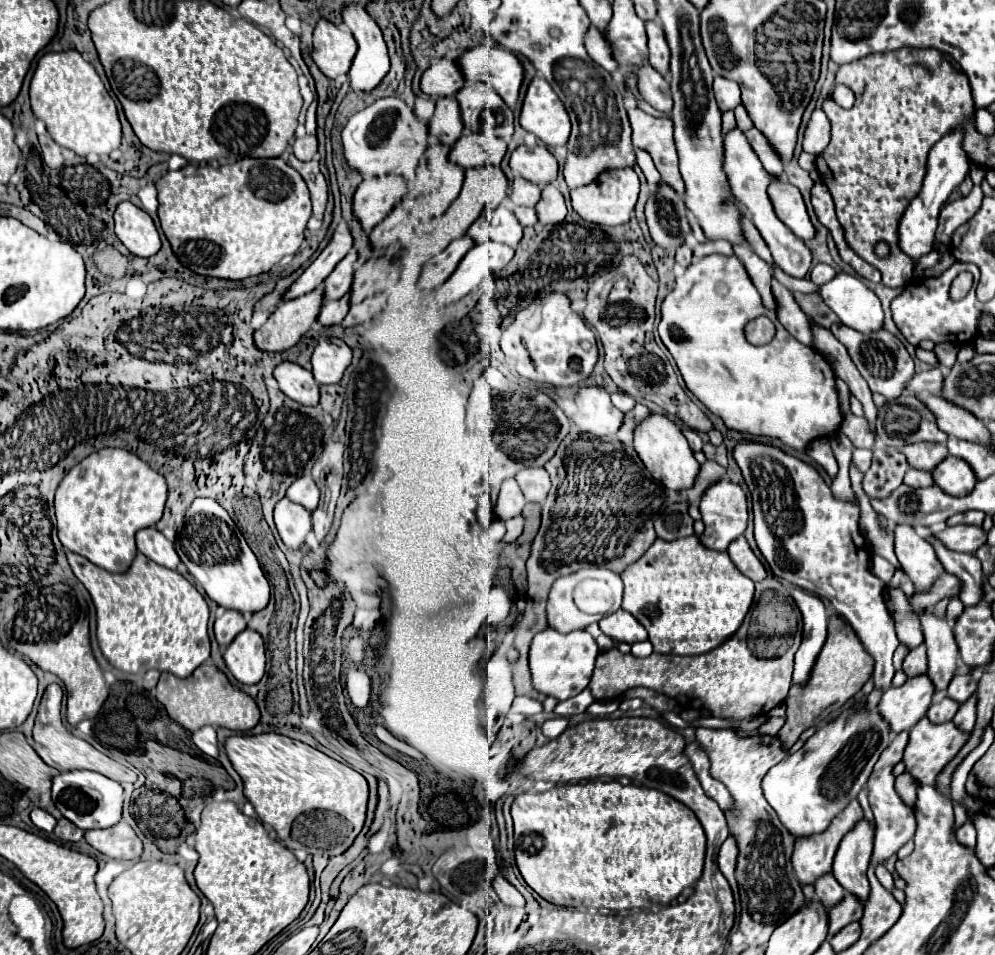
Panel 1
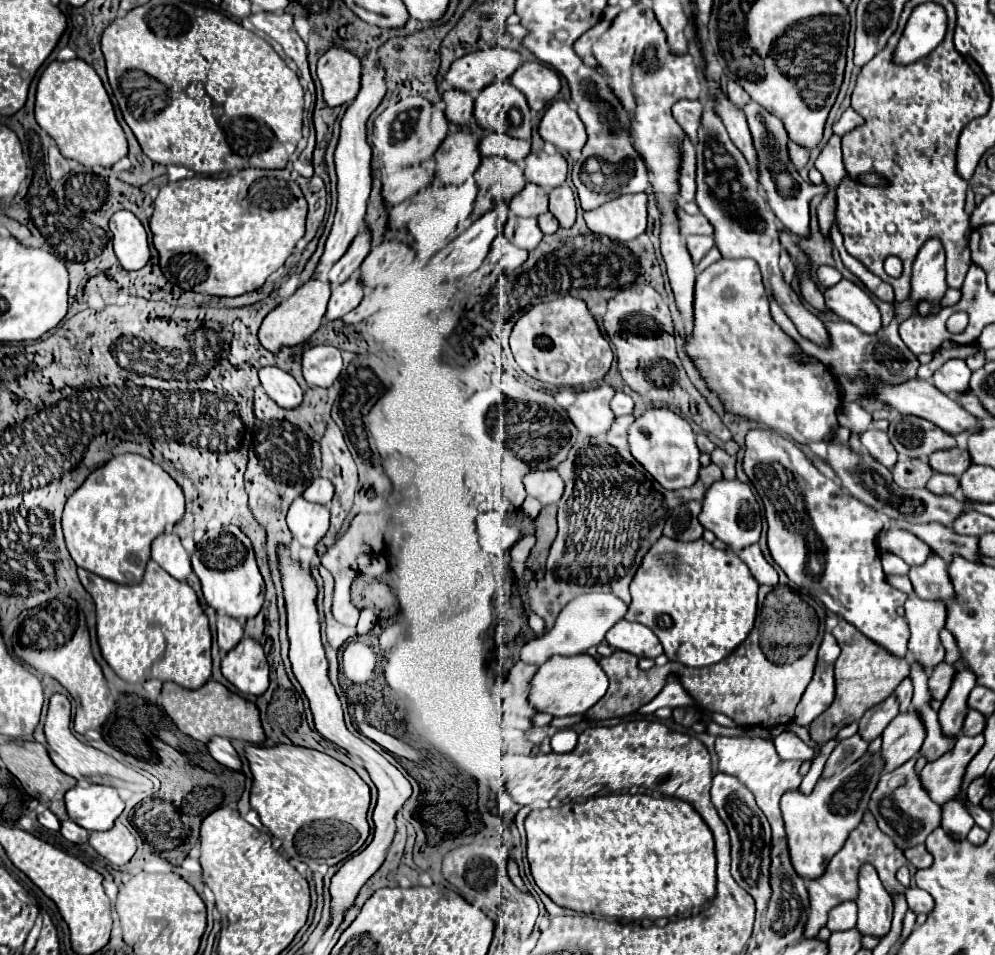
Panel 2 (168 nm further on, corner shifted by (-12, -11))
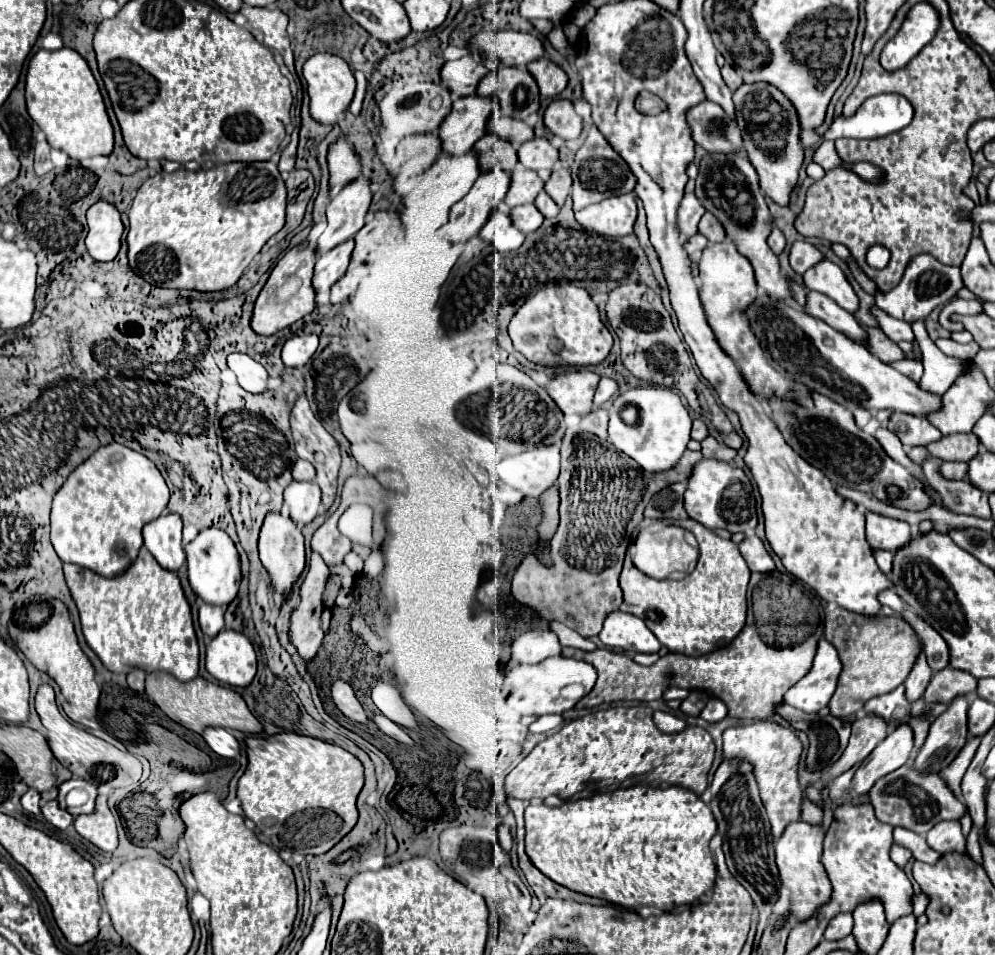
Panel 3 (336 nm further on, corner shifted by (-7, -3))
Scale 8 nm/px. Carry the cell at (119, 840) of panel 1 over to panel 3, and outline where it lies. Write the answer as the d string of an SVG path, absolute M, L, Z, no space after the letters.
M99 795L97 799L97 805L95 805L95 811L91 815L81 815L81 817L75 817L73 821L73 827L75 831L91 841L95 847L99 847L101 851L115 851L117 845L119 845L119 839L117 839L117 825L115 825L115 817L113 813L109 811L107 807L107 797L105 795Z

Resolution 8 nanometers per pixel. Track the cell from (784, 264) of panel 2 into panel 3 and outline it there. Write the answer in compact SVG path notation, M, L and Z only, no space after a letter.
M773 227L773 233L769 235L767 243L769 243L769 247L771 247L771 251L773 251L775 255L781 255L781 253L783 253L783 249L785 249L785 245L787 245L785 235L783 235L777 227Z

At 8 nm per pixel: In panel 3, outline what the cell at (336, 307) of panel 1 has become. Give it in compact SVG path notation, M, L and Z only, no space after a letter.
M347 241L335 251L329 251L327 255L321 255L315 265L315 277L313 277L313 287L319 299L327 299L331 287L347 273L349 261L351 261L351 251L353 251L353 241Z

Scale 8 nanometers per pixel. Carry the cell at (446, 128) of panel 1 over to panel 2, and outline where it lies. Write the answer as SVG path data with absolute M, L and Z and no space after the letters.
M446 89L442 93L442 99L446 103L446 117L450 123L462 127L472 121L472 111L474 111L474 99L466 91L458 89Z

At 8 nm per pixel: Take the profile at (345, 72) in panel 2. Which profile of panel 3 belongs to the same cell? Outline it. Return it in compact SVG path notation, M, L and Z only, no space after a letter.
M315 53L313 57L309 57L305 61L303 77L307 81L307 91L309 91L309 99L311 99L311 107L309 107L311 117L319 123L333 125L337 121L337 115L349 107L353 93L355 93L355 77L353 77L349 63L345 59L339 59L339 55Z

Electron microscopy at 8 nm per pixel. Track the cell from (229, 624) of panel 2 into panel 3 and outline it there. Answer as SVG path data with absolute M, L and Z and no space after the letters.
M201 603L199 623L201 623L201 629L203 629L205 635L215 637L225 627L225 611L221 607L217 607L217 605Z

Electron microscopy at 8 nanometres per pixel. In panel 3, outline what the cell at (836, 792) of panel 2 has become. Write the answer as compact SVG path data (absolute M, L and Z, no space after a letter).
M799 819L799 821L793 821L787 825L785 833L781 835L781 839L775 845L779 875L781 875L783 883L791 889L789 911L791 911L791 917L797 921L807 919L807 915L811 915L815 911L815 907L827 903L827 899L831 897L831 883L829 883L829 877L821 863L823 839L825 839L823 825L811 825L803 819Z

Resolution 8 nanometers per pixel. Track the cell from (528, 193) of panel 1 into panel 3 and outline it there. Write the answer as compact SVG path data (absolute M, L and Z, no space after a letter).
M517 167L511 173L511 187L509 187L503 201L509 207L533 203L541 189L543 189L543 181L539 179L539 175L535 171L527 171L523 167Z

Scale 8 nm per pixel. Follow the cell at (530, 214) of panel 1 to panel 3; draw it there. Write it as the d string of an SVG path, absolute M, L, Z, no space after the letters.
M541 191L541 193L537 195L535 207L541 211L541 215L543 215L545 219L551 219L551 217L555 217L555 215L559 213L559 207L555 205L555 201L553 201L545 191Z

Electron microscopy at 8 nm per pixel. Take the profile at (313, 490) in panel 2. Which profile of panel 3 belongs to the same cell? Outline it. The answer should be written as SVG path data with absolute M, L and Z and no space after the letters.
M303 459L295 461L295 467L293 467L293 479L295 481L313 481L315 479L315 467Z

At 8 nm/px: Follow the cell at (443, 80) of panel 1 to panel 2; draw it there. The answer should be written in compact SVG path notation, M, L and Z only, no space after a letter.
M488 47L456 59L444 77L452 89L462 89L476 97L494 79L508 81L522 65L522 57L508 47Z

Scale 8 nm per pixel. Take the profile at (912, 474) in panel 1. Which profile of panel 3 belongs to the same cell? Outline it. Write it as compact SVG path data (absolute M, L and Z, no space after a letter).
M941 463L939 473L945 479L965 479L967 477L967 465L965 463Z

